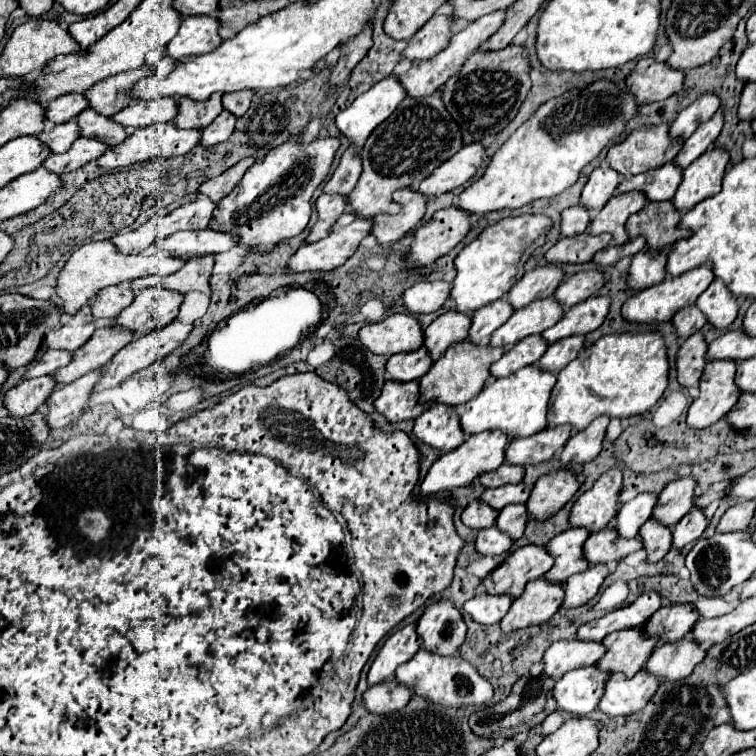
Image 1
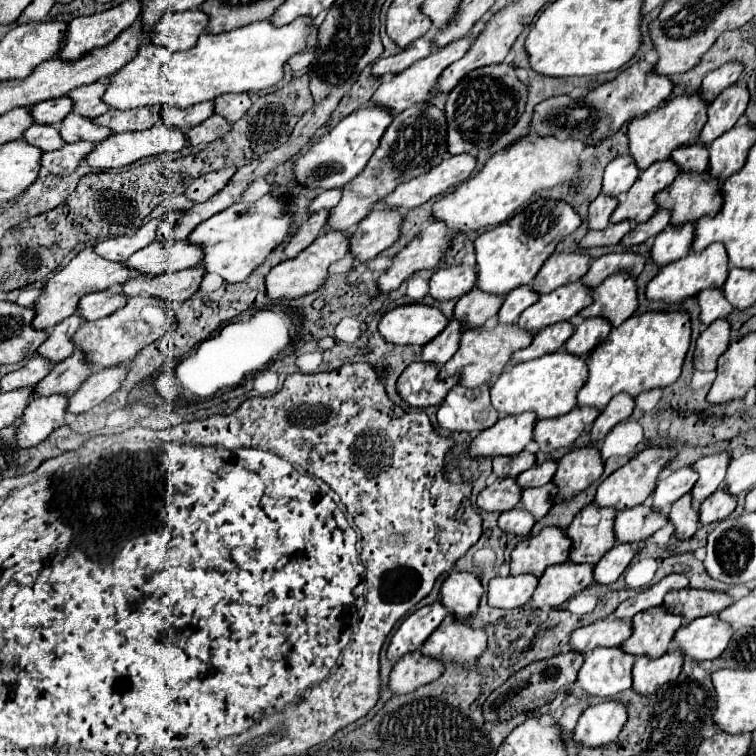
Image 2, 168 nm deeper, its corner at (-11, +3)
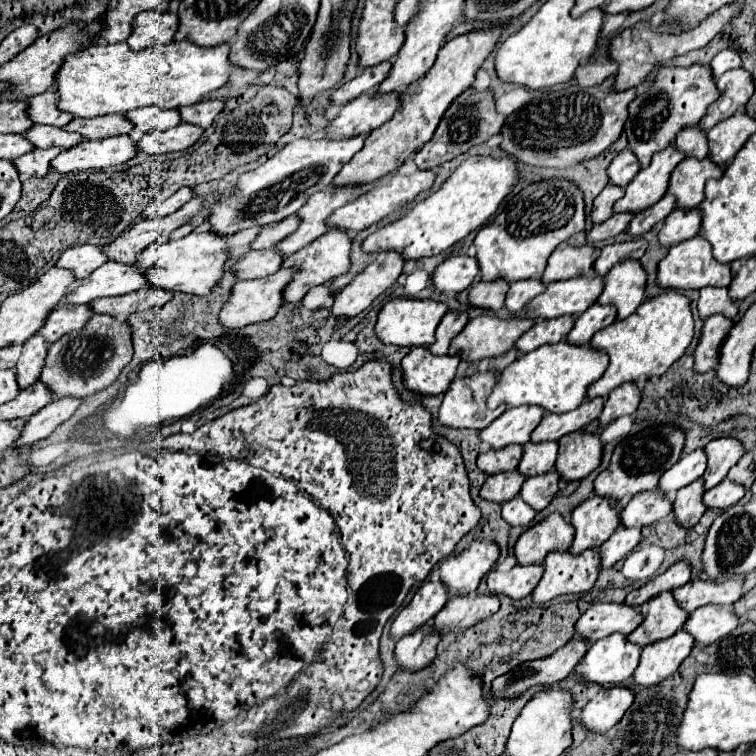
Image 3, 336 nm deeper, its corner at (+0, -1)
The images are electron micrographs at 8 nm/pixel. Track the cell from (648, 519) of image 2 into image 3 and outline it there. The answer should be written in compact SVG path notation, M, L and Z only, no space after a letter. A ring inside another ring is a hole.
M658 488L640 492L622 510L622 524L628 528L654 524L654 522L666 518L672 512L672 506L674 506L672 500Z

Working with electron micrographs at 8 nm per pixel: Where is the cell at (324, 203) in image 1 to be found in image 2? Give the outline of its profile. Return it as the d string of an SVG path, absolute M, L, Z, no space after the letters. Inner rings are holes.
M319 210L319 212L315 212L307 222L303 222L303 224L297 228L295 236L291 236L291 240L289 240L287 246L285 246L285 256L287 256L287 258L295 258L301 250L305 250L309 244L315 242L315 238L319 236L319 232L325 230L325 226L327 226L327 216L329 216L329 212L331 212L331 210Z

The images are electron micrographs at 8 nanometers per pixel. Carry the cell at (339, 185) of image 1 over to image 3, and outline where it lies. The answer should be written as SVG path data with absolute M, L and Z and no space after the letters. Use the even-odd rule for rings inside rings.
M292 216L292 218L284 218L282 222L278 224L272 224L272 226L266 226L258 232L256 240L250 244L252 250L260 250L260 248L272 248L274 244L278 244L284 236L290 234L290 228L294 230L298 224L298 216Z

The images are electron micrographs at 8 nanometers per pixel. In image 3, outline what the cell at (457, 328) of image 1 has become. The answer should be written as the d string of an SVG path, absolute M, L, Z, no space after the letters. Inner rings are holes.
M492 280L492 284L488 282L476 282L474 286L468 288L466 292L466 302L478 308L490 308L490 310L500 310L504 306L504 296L508 292L510 284L506 280Z

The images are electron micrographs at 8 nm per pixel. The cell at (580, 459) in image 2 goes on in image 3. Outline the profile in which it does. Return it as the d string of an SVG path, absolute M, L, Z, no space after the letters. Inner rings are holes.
M578 430L562 436L558 444L560 452L556 460L556 470L564 480L582 480L598 468L602 458L602 440L598 434Z

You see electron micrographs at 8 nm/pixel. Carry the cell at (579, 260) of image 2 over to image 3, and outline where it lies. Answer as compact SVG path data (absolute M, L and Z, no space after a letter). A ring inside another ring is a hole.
M584 244L584 246L566 246L556 250L548 258L548 266L542 274L542 282L558 282L564 278L588 274L594 270L594 246Z

